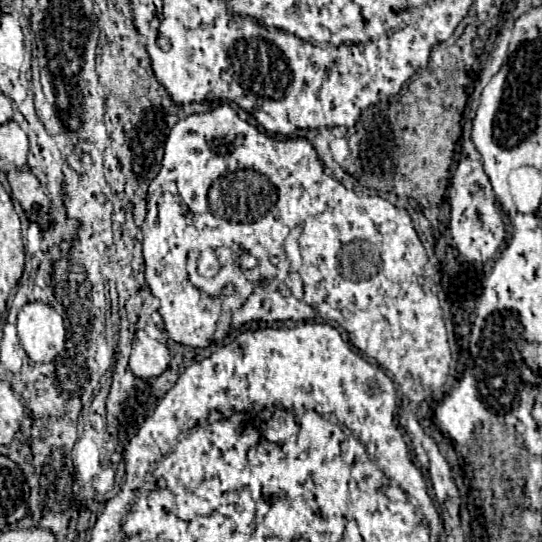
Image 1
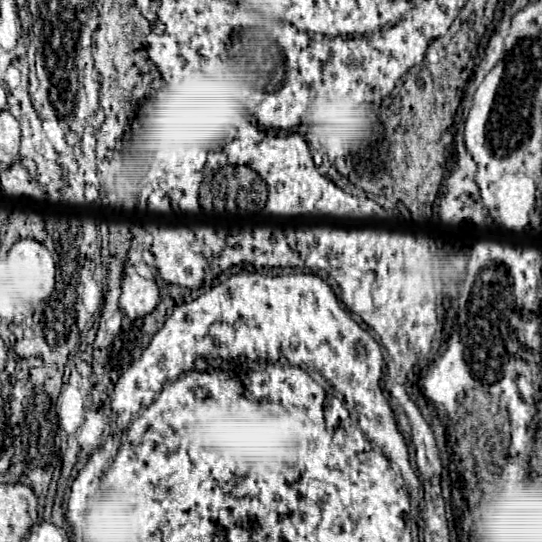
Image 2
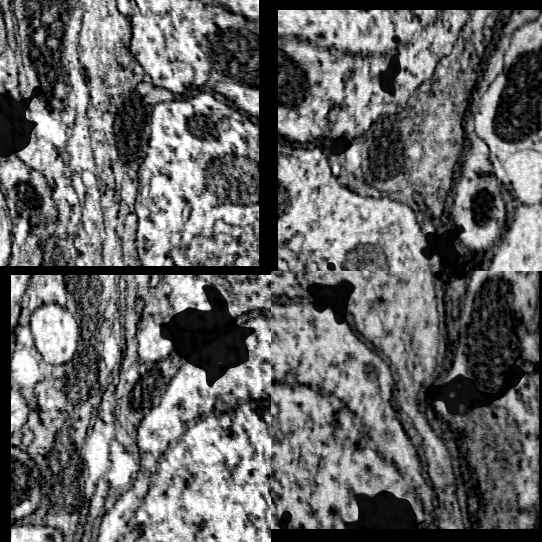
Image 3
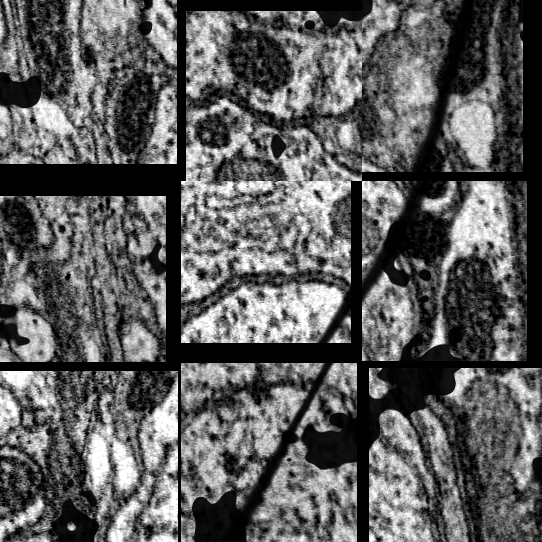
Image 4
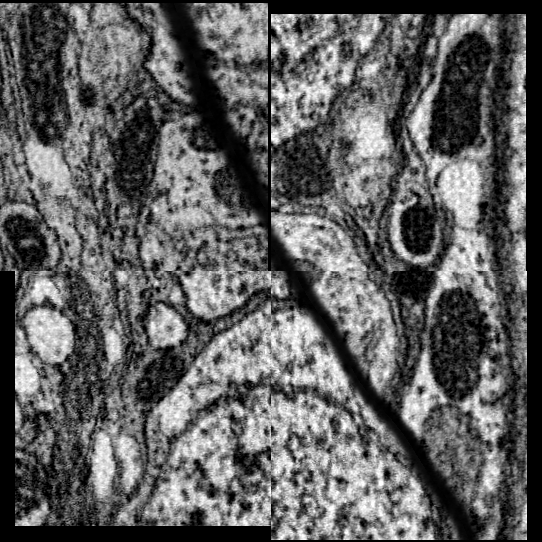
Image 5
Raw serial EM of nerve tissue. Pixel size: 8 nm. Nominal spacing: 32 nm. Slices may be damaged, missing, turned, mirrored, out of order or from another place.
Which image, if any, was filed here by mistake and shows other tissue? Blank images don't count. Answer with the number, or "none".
none

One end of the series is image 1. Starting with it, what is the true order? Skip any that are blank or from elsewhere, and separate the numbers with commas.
1, 2, 3, 4, 5

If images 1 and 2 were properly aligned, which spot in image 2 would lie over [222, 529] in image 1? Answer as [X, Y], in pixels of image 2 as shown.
[203, 487]

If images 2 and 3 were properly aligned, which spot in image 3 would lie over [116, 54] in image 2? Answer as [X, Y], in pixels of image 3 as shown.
[98, 53]

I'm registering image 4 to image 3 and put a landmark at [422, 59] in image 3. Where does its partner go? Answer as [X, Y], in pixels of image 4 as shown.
[381, 8]

